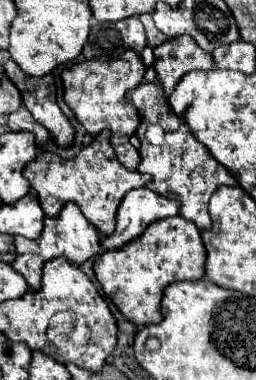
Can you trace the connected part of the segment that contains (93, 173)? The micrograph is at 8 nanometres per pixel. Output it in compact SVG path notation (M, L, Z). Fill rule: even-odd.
M103 131L93 139L91 145L84 146L75 159L63 161L59 155L43 153L41 157L37 157L37 161L25 167L23 177L31 183L47 217L57 217L63 205L73 201L101 235L111 235L115 231L115 213L121 199L131 189L145 187L147 181L143 173L129 171L117 161L109 137L111 133Z

